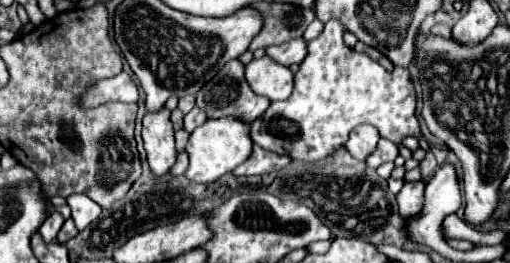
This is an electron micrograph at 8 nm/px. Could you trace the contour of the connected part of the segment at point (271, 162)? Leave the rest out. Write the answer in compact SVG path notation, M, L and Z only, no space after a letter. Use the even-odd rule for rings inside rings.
M254 146L252 156L240 164L232 174L234 176L252 176L252 174L268 174L274 170L284 168L290 162L290 156L286 154L276 154L270 150L264 150L260 146Z

